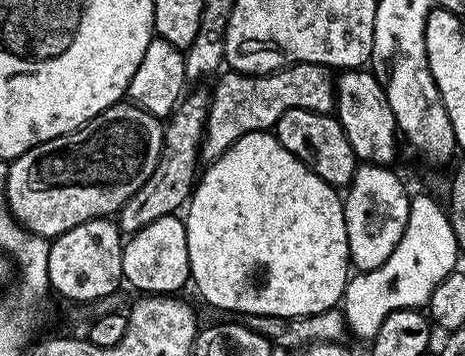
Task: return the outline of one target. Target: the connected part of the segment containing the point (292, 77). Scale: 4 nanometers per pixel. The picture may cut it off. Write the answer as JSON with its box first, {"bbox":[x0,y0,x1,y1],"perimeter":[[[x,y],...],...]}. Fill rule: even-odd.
{"bbox":[201,62,336,159],"perimeter":[[[295,62],[272,74],[221,73],[220,83],[210,94],[208,119],[204,125],[201,159],[222,156],[230,144],[250,132],[271,131],[276,121],[288,110],[313,110],[316,114],[332,114],[336,109],[336,78],[327,66],[313,62]]]}

